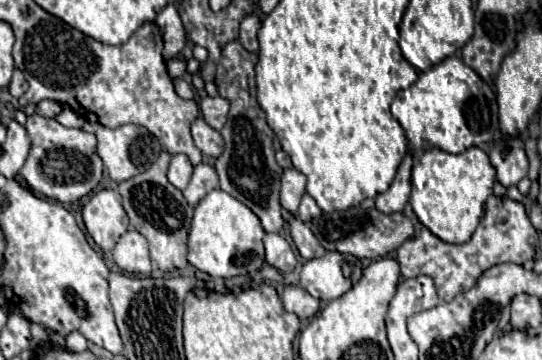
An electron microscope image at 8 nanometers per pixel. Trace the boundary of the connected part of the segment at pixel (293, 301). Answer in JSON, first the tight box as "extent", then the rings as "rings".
{"extent":[282,287,320,319],"rings":[[[286,287],[282,293],[282,305],[286,311],[296,313],[300,319],[312,319],[320,309],[320,301],[308,295],[302,287]]]}

